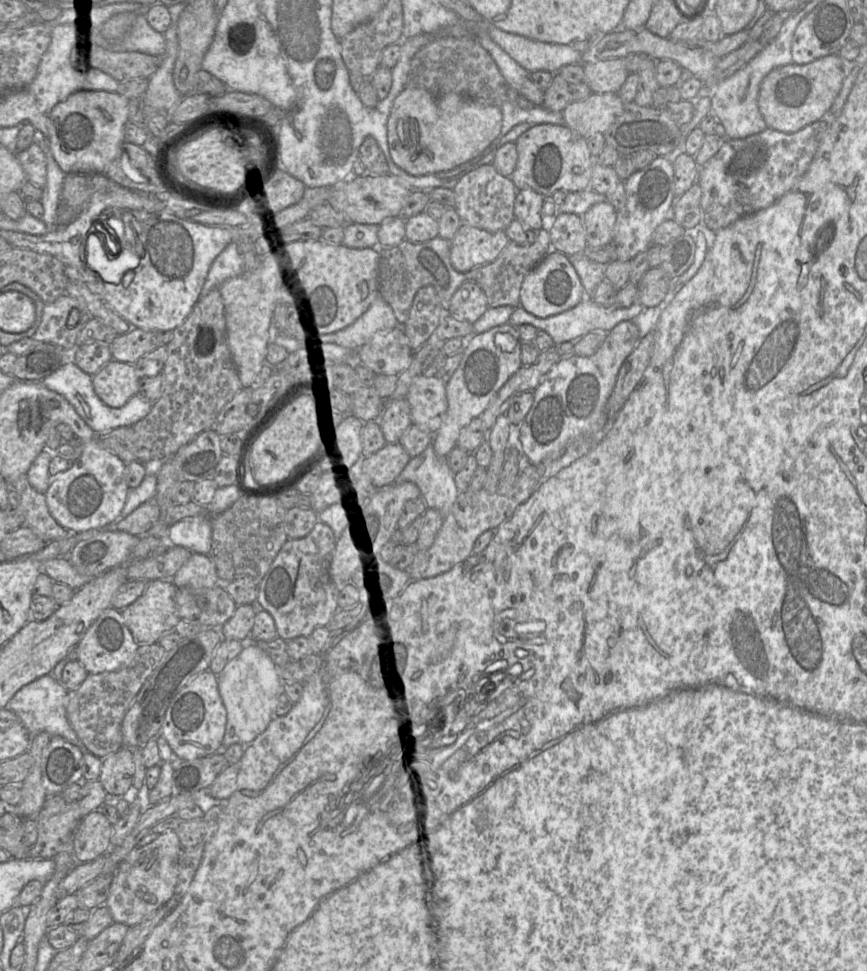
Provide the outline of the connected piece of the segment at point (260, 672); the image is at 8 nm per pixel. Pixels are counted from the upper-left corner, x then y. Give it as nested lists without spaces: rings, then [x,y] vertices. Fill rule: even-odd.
[[[246,644],[241,653],[216,677],[219,694],[227,711],[222,750],[236,743],[247,746],[263,733],[276,717],[278,696],[284,693],[284,684],[279,678],[278,667],[261,648]]]

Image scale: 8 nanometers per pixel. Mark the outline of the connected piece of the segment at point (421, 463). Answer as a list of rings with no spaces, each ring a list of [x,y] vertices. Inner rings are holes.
[[[430,444],[422,453],[412,457],[407,463],[404,470],[397,477],[395,482],[413,482],[418,485],[421,496],[427,508],[434,508],[439,511],[443,519],[450,512],[458,494],[459,490],[454,480],[455,473],[449,468],[446,459],[440,457]]]

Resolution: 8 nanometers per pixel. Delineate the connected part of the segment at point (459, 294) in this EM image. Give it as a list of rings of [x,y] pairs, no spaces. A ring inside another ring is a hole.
[[[465,281],[453,294],[446,314],[474,323],[489,308],[484,291],[473,281]]]

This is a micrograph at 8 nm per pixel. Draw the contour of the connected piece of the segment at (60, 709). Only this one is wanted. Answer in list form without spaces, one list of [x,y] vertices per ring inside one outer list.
[[[44,675],[23,686],[11,698],[6,707],[20,719],[31,738],[34,738],[41,732],[47,732],[51,736],[64,738],[82,751],[87,751],[68,722],[66,716],[67,700],[68,690],[63,684],[50,675]]]

